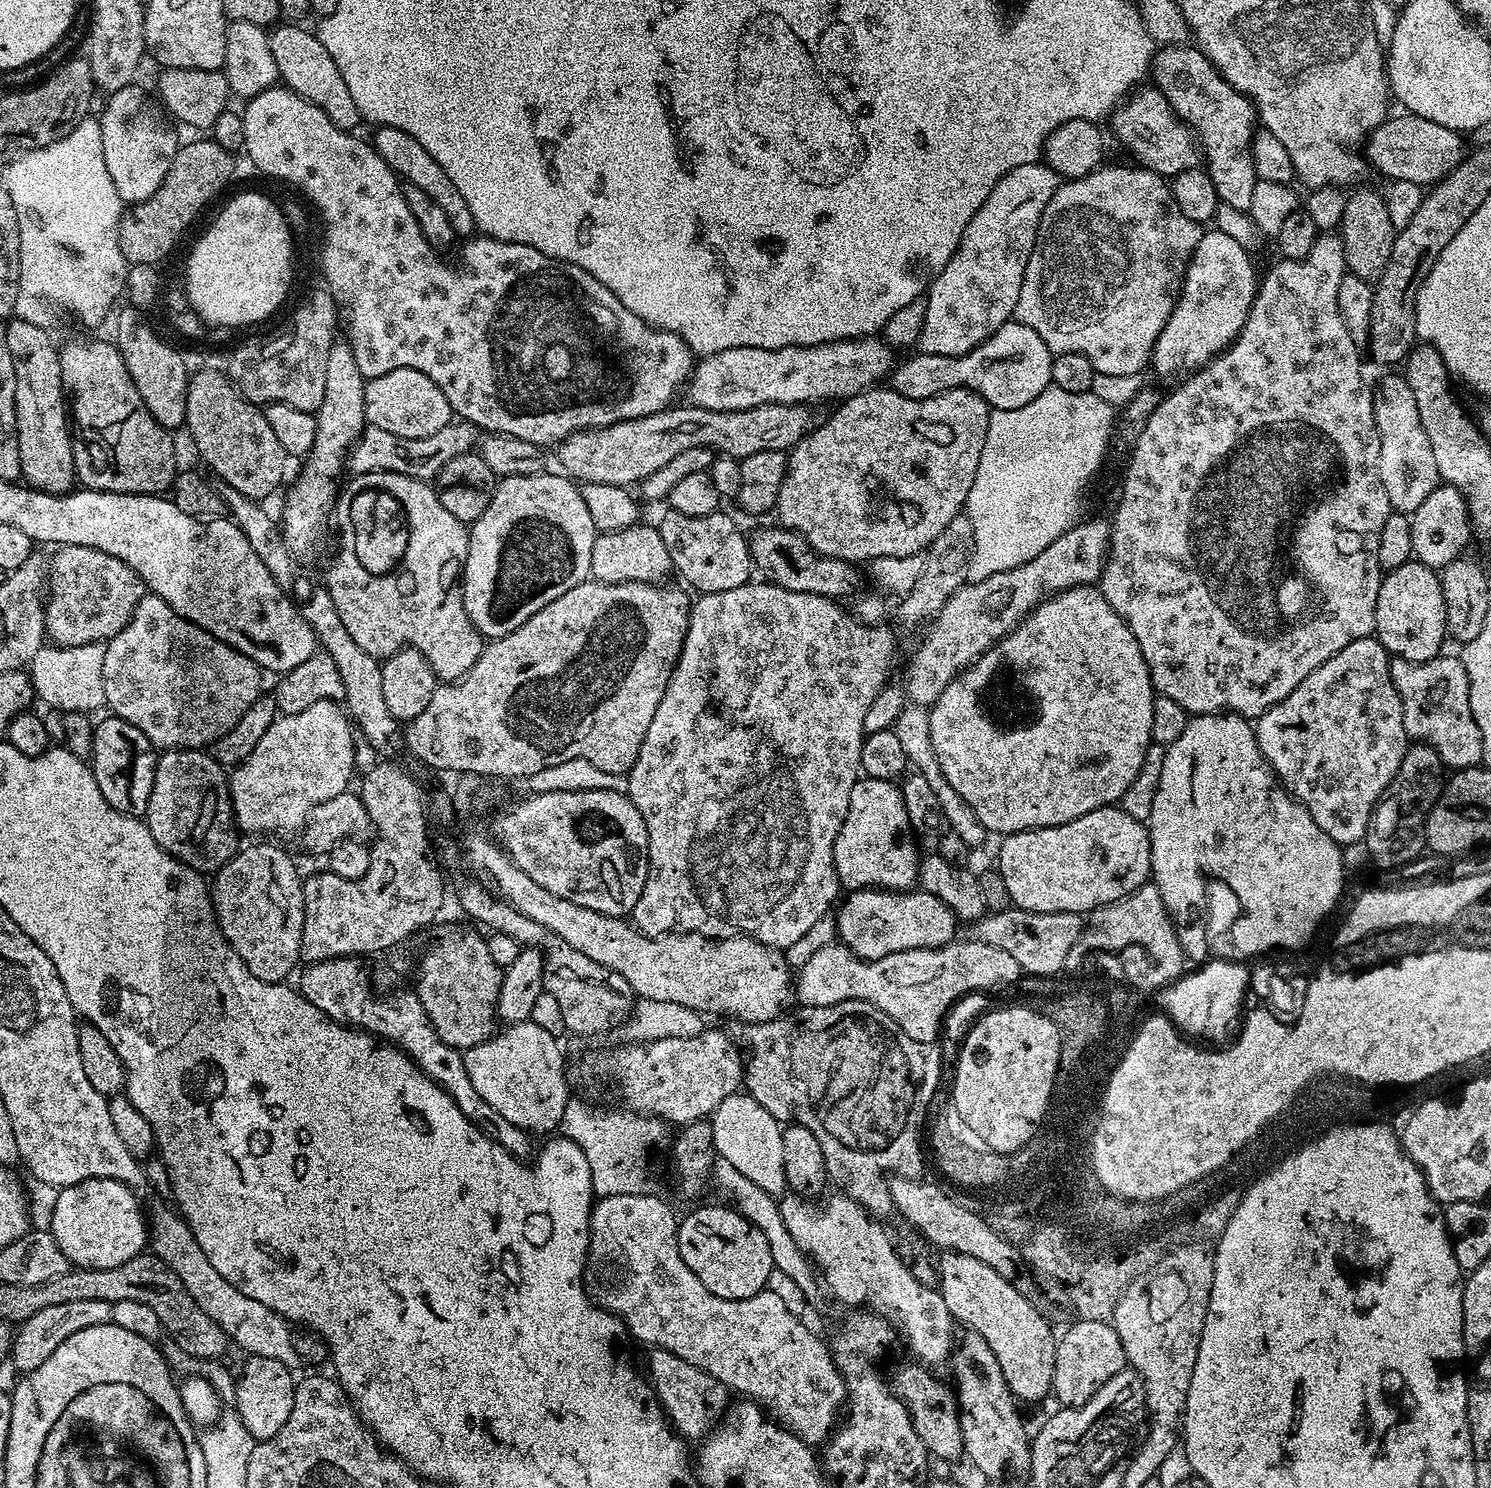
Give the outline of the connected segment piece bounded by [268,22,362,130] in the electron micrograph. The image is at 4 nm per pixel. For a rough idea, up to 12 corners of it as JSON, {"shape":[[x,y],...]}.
{"shape":[[296,22],[271,29],[283,87],[334,126],[362,124],[319,35]]}

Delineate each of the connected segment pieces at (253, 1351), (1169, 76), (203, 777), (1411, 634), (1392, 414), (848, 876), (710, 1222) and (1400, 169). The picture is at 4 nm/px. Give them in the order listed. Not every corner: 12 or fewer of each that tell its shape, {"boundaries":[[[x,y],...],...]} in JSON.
{"boundaries":[[[153,1206],[150,1251],[248,1356],[301,1367],[293,1329],[230,1286],[175,1207]],[[1169,44],[1150,80],[1192,129],[1221,204],[1258,179],[1251,100],[1195,46]],[[164,750],[143,819],[201,874],[238,851],[225,765]],[[1437,569],[1384,572],[1375,637],[1421,664],[1448,636]],[[1403,375],[1373,387],[1377,472],[1393,511],[1439,487]],[[864,776],[834,838],[844,890],[911,889],[899,787]],[[708,1204],[676,1229],[710,1294],[750,1298],[774,1276],[770,1242]],[[1389,115],[1367,161],[1431,186],[1460,165],[1465,137],[1430,118]]]}

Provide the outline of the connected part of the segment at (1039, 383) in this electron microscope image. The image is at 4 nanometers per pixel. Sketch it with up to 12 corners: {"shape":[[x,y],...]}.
{"shape":[[1009,322],[961,356],[915,354],[890,386],[925,400],[968,388],[1018,410],[1052,384],[1052,357]]}

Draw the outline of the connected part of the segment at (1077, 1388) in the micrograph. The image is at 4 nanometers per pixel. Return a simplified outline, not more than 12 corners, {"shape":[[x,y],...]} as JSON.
{"shape":[[1077,1319],[1059,1333],[1051,1395],[1090,1402],[1126,1368],[1107,1319]]}

